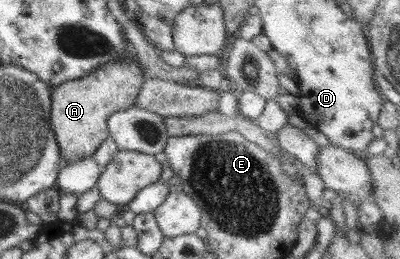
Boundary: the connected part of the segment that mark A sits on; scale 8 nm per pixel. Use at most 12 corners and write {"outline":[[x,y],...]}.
{"outline":[[105,63],[51,88],[62,161],[92,156],[109,116],[135,105],[138,63]]}

